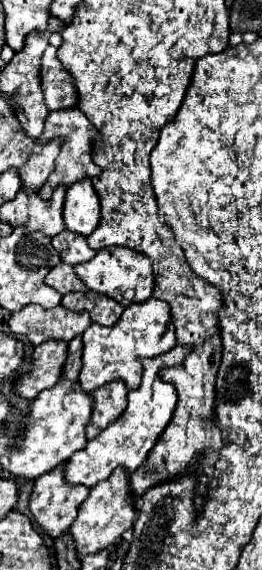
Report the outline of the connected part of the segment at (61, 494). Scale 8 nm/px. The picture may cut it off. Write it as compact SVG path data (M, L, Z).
M61 466L61 470L37 478L29 498L29 510L47 536L59 538L75 522L77 510L87 496L89 488L85 486L65 486Z

